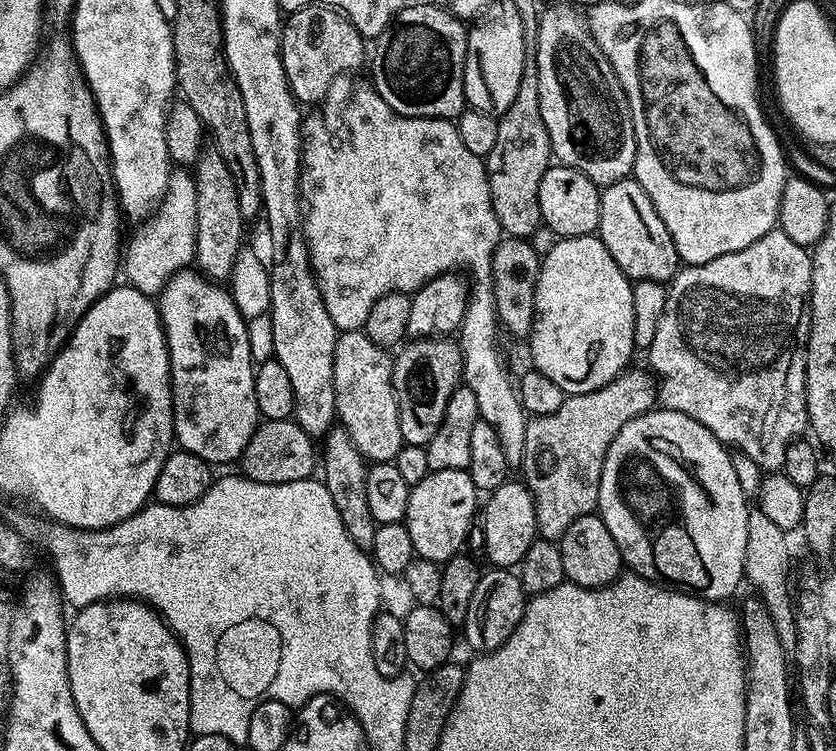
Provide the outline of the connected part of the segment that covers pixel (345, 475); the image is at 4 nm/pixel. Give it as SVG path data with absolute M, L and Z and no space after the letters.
M332 426L323 433L322 444L322 483L330 490L330 498L334 498L334 506L338 506L338 514L348 528L353 541L359 548L371 549L372 539L378 527L376 519L370 514L370 506L366 502L366 478L369 465L356 446L350 434L343 426Z

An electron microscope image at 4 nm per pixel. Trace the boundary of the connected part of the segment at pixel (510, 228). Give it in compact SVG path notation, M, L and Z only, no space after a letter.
M535 58L525 59L518 94L514 94L514 102L510 102L510 110L506 110L499 116L498 138L494 142L494 150L490 150L490 154L486 158L488 185L490 186L494 214L500 223L501 233L508 238L530 238L542 227L540 207L538 206L538 186L542 186L542 174L546 174L546 170L554 160L550 134L546 130L546 122L542 122L537 70L538 62Z

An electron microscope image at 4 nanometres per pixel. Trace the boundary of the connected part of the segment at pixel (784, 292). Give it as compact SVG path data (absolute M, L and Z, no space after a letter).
M773 230L767 232L758 242L750 242L746 250L734 250L734 254L722 254L722 258L714 258L705 264L689 264L681 267L672 277L667 289L668 297L662 310L662 318L658 322L658 334L654 334L654 342L646 350L646 356L652 363L651 371L658 377L659 407L681 412L702 422L702 426L709 428L719 438L721 444L752 459L765 473L771 474L783 469L786 450L801 439L805 435L804 431L807 433L810 428L806 402L806 354L812 303L812 258L809 249L798 246L798 242L793 242L791 238L786 238L784 232Z

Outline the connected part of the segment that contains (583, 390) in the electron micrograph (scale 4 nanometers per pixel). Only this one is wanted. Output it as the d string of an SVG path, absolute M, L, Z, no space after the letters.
M599 235L591 236L566 236L557 239L554 250L550 250L550 254L546 254L540 261L540 273L538 274L538 282L536 283L536 317L532 323L532 334L530 343L532 343L532 360L535 371L546 374L546 378L550 378L550 382L558 382L558 386L569 397L583 398L588 392L598 390L602 386L606 386L611 380L616 379L621 372L629 367L628 359L631 358L632 352L636 348L634 342L634 294L632 293L633 281L618 266L618 262L614 262L614 258L610 258L610 250L606 250L606 246L600 240Z

